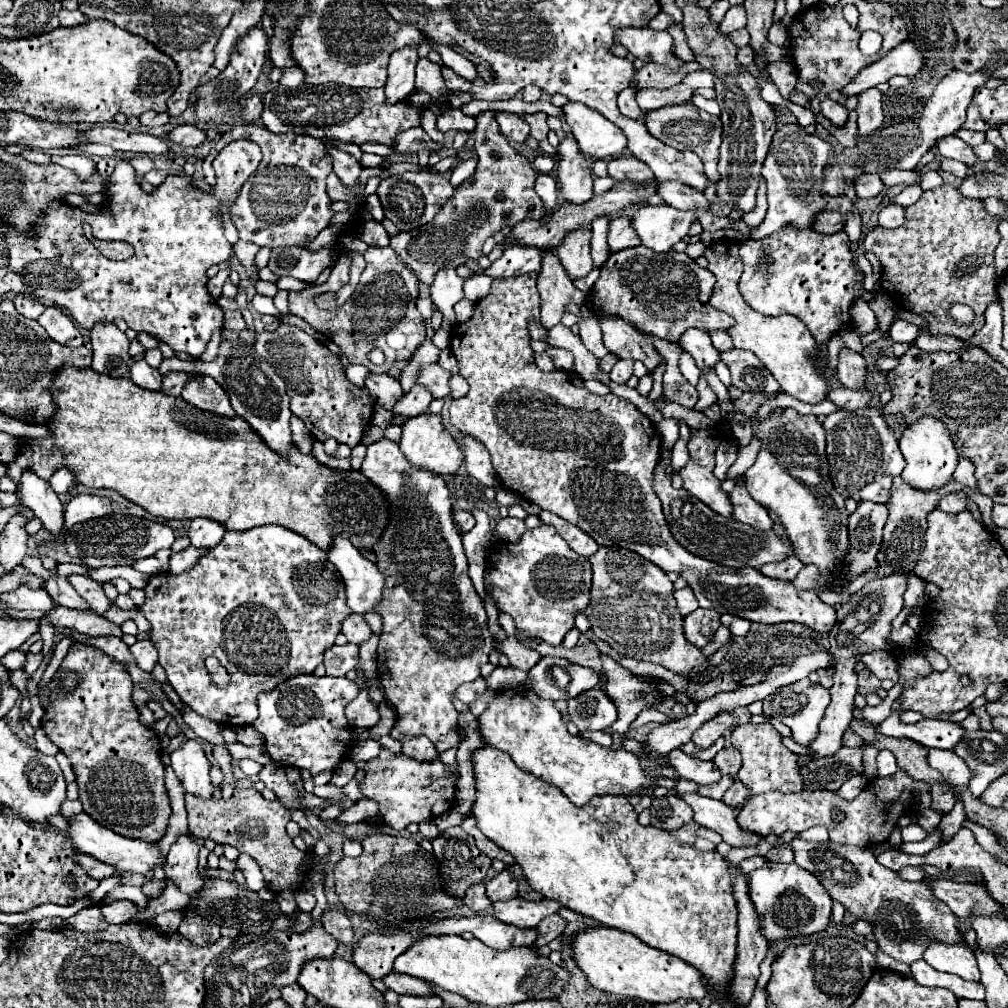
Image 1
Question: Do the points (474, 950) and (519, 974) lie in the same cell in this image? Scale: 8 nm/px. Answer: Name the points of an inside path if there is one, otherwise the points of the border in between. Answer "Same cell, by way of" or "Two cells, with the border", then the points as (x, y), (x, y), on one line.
Same cell, by way of (497, 966)

